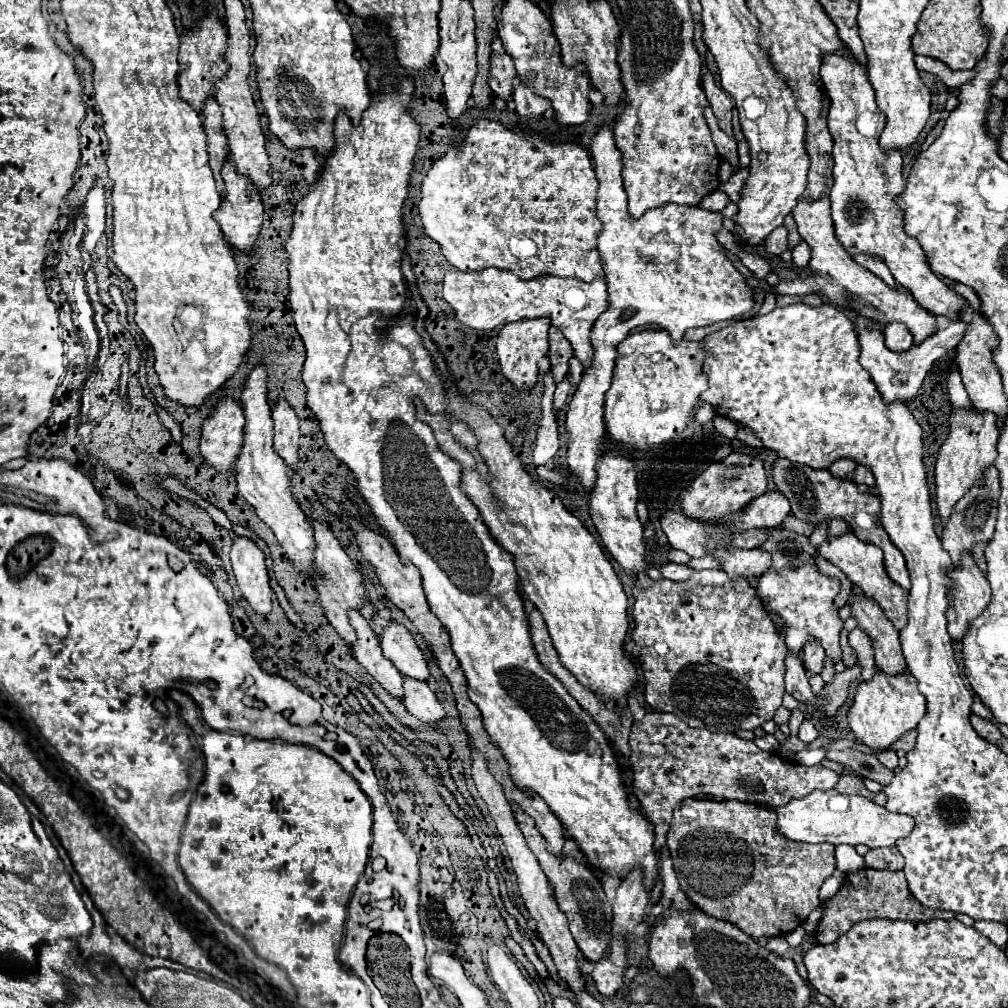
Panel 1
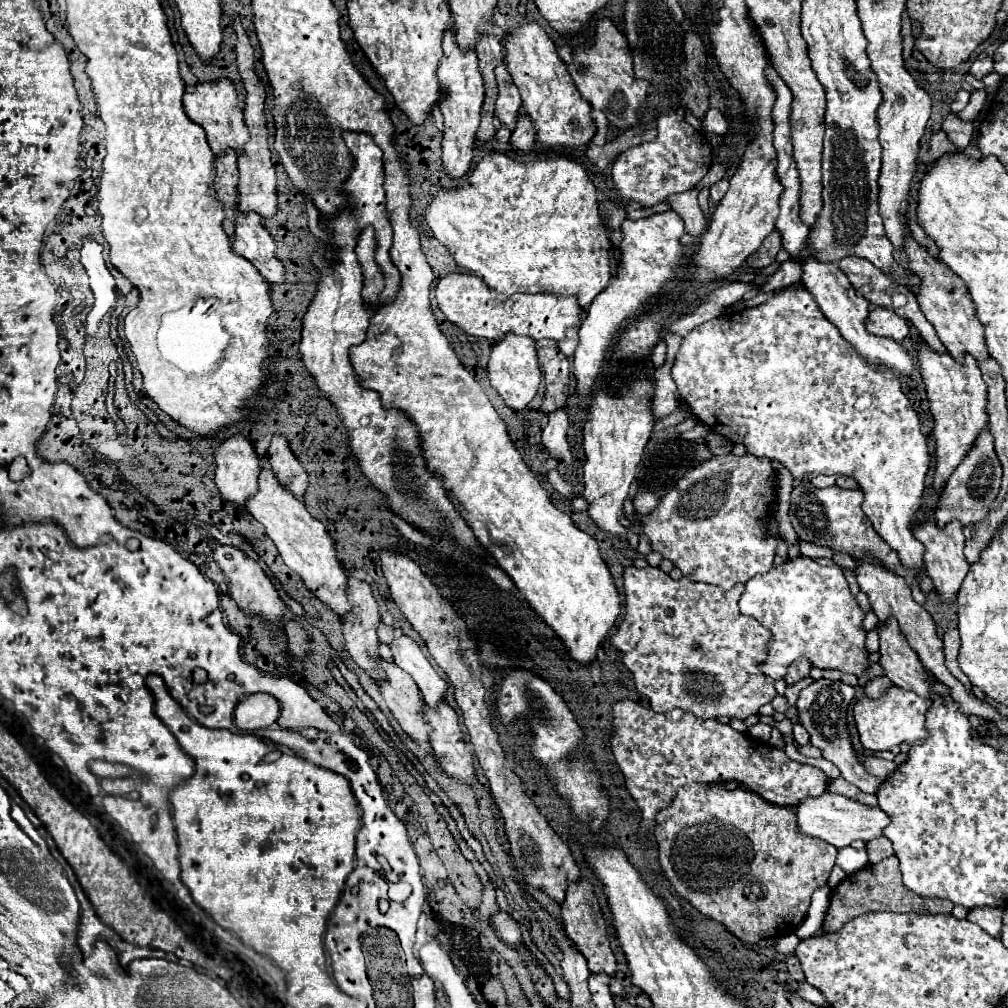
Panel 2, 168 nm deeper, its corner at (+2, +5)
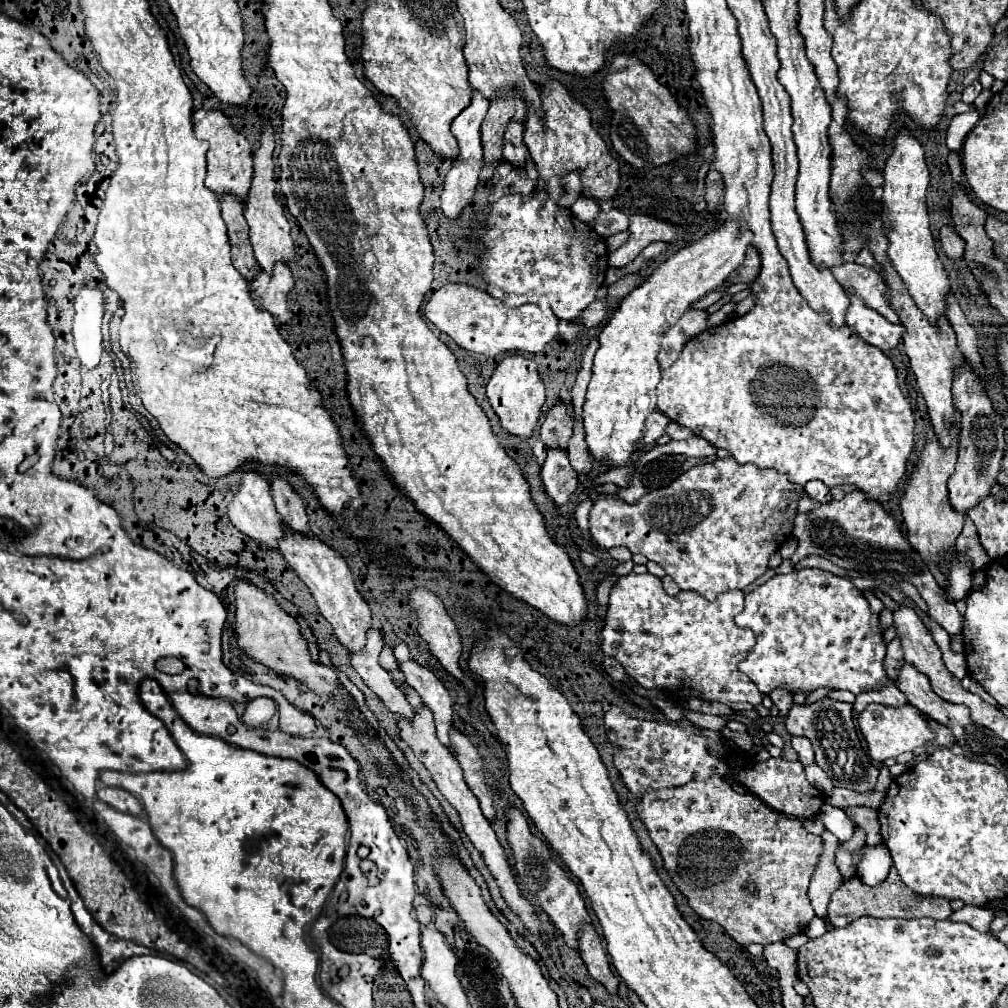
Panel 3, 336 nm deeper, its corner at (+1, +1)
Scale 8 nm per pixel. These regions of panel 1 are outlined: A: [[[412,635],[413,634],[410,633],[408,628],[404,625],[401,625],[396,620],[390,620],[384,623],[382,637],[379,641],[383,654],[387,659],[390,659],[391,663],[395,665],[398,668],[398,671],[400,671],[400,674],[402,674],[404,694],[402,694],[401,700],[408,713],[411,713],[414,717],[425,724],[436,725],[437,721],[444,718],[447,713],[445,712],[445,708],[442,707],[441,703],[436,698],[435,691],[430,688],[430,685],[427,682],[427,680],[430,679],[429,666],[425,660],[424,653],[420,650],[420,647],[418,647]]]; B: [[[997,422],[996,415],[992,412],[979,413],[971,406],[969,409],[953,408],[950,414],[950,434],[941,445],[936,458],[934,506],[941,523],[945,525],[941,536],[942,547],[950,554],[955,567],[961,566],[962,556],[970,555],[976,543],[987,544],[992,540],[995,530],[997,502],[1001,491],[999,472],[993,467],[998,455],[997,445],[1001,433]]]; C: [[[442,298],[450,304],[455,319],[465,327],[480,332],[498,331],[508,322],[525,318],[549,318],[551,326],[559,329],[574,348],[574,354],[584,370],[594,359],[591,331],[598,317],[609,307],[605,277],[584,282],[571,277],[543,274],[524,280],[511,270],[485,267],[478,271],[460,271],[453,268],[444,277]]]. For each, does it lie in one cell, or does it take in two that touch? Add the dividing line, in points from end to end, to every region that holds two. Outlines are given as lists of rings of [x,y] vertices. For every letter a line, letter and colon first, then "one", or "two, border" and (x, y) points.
A: two, border (402, 674), (407, 674), (426, 682)
B: two, border (992, 466), (985, 472), (981, 484), (974, 486), (955, 504), (945, 524)
C: one

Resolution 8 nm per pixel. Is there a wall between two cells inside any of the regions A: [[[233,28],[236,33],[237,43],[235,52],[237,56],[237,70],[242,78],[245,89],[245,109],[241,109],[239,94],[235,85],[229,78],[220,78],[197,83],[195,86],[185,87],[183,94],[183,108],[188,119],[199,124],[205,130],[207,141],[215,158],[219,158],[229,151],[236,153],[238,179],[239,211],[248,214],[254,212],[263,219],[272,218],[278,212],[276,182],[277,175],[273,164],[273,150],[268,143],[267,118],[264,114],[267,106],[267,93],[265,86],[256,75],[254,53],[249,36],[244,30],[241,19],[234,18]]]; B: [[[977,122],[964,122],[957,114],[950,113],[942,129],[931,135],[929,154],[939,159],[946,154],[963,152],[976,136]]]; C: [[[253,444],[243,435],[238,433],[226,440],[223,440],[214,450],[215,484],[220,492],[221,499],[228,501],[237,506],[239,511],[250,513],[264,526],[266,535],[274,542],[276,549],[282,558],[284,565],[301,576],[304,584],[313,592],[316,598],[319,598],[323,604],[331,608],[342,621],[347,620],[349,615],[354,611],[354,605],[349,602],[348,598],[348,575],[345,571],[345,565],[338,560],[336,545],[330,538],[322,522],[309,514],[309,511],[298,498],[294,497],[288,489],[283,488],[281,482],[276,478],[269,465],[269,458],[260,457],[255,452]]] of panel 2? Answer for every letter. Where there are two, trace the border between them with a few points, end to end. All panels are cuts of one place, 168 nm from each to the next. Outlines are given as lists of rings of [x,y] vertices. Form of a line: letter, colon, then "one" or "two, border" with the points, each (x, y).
A: two, border (243, 109), (243, 119), (249, 133), (249, 138), (244, 145), (244, 150), (237, 155)
B: two, border (940, 129), (945, 133), (947, 139), (957, 151)
C: two, border (259, 456), (258, 488), (246, 502), (246, 511)

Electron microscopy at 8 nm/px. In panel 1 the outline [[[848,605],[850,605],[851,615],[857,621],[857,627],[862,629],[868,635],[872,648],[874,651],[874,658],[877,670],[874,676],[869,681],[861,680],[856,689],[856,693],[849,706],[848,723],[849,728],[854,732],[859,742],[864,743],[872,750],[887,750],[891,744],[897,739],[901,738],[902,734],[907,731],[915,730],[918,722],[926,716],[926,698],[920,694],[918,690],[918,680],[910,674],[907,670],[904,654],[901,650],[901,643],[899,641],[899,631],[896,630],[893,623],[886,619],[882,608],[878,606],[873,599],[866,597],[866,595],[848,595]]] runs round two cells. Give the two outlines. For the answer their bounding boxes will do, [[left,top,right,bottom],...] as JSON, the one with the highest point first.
[[847,593,907,675],[848,670,926,750]]

